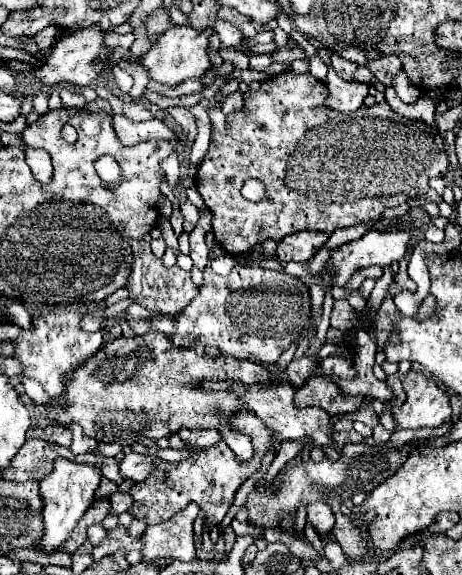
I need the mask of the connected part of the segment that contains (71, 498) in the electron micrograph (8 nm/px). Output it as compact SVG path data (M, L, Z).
M57 458L57 462L53 464L53 470L47 474L47 478L41 480L41 494L45 500L45 508L43 508L45 536L39 544L39 550L53 552L67 540L67 536L71 534L71 530L75 528L79 518L93 504L93 496L95 496L95 490L99 488L101 478L103 478L103 474L97 466L77 464L73 460Z

